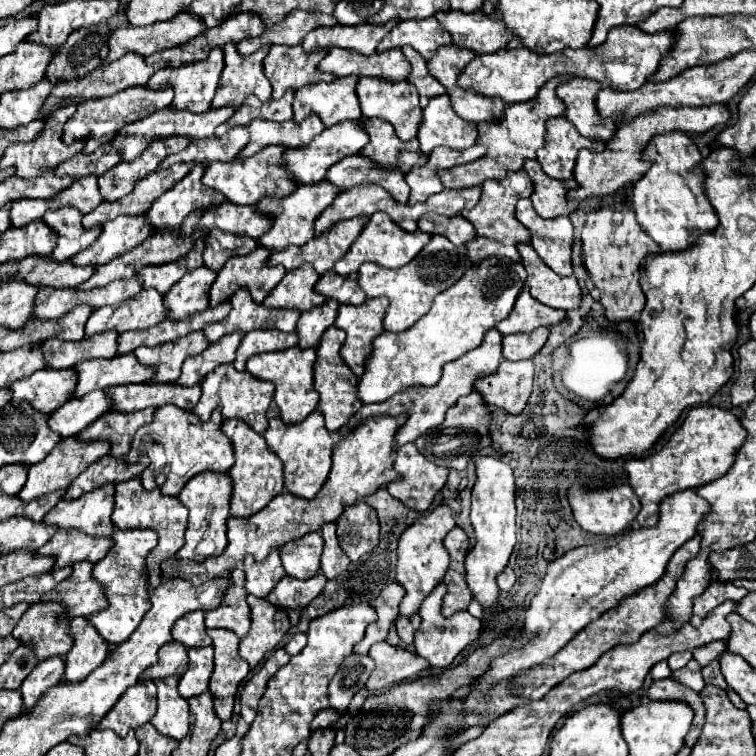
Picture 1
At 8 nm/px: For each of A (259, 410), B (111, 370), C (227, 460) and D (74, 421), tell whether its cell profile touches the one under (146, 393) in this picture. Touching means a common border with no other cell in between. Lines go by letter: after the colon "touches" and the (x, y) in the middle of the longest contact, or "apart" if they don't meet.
A: touches (200, 396)
B: touches (128, 383)
C: touches (177, 406)
D: touches (110, 397)

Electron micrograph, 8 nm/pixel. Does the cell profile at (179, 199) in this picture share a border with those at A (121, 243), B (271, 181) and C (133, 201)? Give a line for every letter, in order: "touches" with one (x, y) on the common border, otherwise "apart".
A: touches (149, 223)
B: touches (210, 186)
C: touches (158, 198)

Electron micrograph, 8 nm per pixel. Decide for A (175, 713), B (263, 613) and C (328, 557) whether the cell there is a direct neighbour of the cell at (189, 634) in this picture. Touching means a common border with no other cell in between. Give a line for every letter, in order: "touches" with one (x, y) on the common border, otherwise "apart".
A: apart
B: apart
C: apart

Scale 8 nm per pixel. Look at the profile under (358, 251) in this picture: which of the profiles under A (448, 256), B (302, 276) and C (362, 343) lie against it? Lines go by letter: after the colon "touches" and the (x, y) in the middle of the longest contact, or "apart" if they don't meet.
A: touches (393, 268)
B: apart
C: apart

